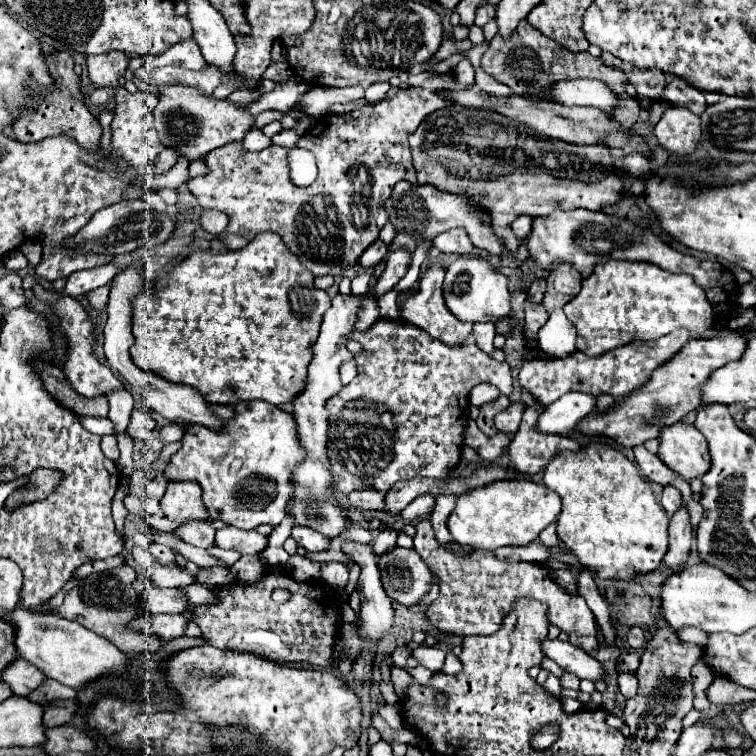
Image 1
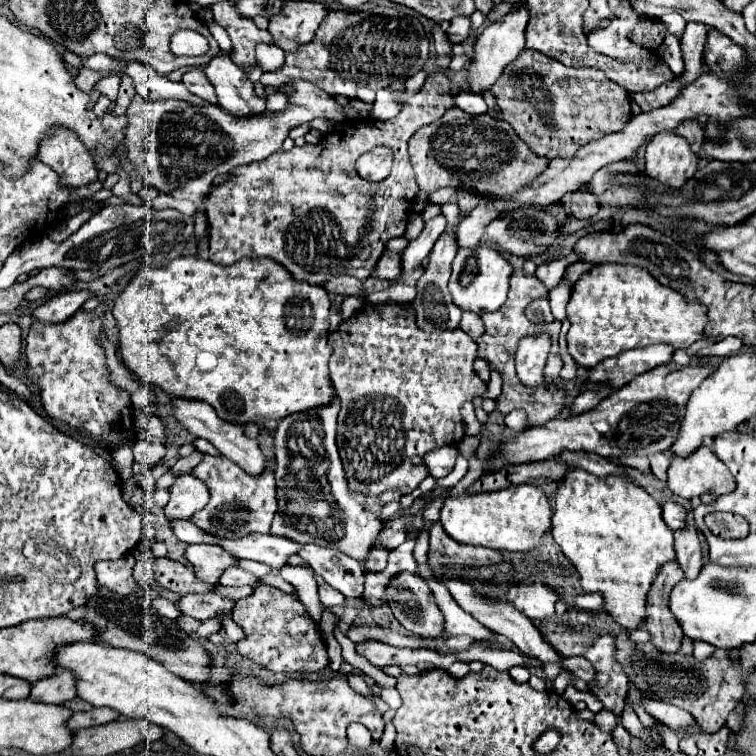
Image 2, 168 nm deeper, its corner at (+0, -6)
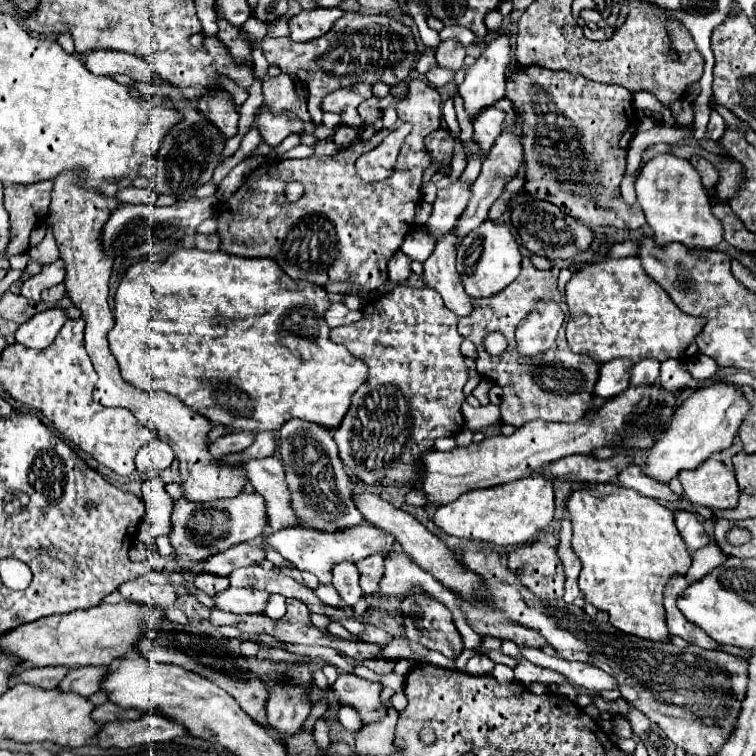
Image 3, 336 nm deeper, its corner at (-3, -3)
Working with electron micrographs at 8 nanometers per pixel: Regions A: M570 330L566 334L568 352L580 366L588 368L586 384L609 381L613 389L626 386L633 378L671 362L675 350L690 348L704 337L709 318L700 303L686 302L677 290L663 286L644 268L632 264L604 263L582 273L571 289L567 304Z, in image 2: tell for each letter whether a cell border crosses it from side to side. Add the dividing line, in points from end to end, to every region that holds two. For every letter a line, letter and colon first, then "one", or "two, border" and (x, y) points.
A: two, border (674, 351), (667, 343), (625, 349), (588, 369)

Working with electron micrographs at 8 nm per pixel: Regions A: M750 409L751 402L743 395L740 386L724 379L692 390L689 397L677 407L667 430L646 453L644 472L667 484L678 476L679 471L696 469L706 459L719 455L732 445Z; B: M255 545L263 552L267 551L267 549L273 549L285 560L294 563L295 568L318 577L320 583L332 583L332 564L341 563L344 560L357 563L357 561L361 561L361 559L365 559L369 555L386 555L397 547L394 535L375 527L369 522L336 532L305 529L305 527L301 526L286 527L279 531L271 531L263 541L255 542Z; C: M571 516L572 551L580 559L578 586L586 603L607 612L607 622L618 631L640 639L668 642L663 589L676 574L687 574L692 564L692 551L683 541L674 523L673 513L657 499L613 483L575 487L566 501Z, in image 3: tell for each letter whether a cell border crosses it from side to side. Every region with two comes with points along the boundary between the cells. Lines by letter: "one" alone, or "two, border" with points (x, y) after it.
A: one
B: one
C: one

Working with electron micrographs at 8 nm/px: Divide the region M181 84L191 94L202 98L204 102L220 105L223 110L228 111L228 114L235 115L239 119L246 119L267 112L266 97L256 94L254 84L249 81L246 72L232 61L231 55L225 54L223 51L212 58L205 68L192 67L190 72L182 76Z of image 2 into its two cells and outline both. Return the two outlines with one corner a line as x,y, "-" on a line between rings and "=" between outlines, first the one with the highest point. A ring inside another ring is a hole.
221,51
204,71
215,89
217,102
228,114
246,119
267,112
266,97
256,94
254,84
242,67
232,61
231,55
=
192,67
190,72
182,76
181,84
183,84
191,94
202,98
204,102
219,105
215,89
213,89
212,83
208,81
204,68

